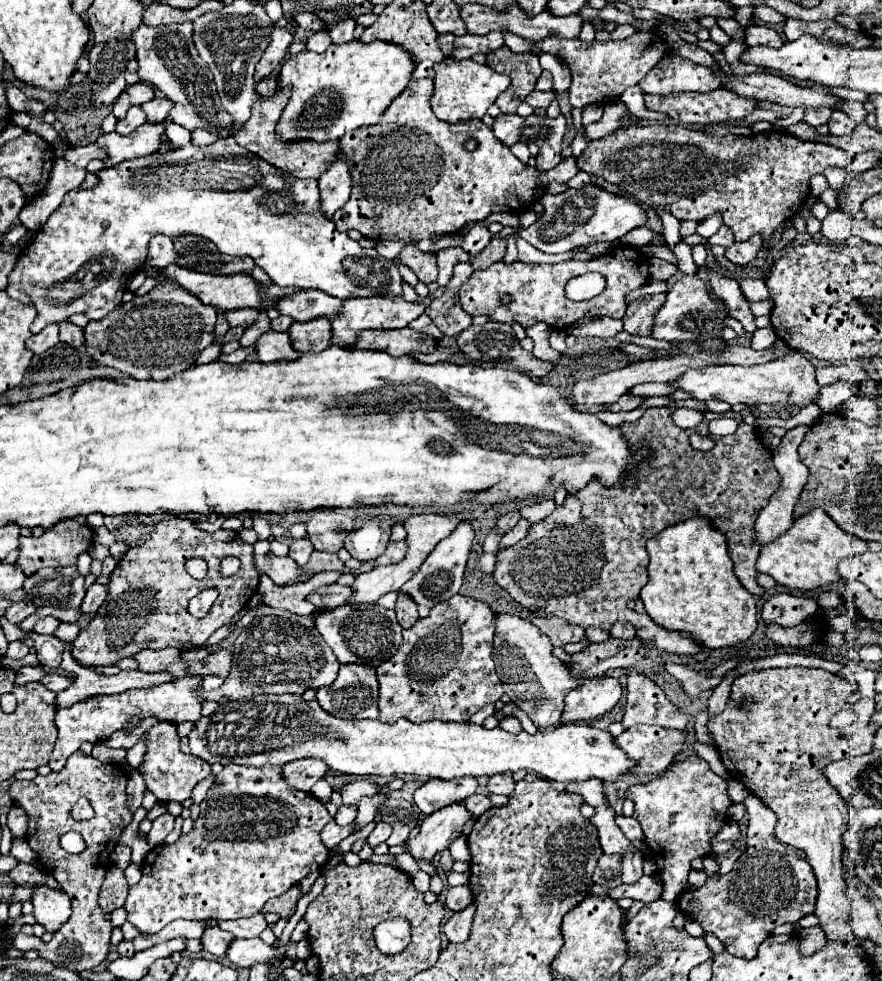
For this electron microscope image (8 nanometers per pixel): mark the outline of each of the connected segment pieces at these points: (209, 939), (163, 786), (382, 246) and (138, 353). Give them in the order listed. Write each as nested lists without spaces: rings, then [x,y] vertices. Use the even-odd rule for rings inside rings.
[[[217,926],[207,928],[207,930],[203,932],[203,938],[201,938],[203,948],[205,948],[207,952],[211,952],[213,956],[217,956],[217,958],[221,958],[221,956],[227,954],[227,948],[229,948],[229,944],[231,944],[233,940],[235,940],[235,936],[219,930]]]
[[[160,721],[155,726],[151,726],[145,732],[145,746],[147,746],[147,752],[143,756],[139,772],[145,780],[147,790],[153,792],[159,802],[171,802],[171,800],[183,802],[183,800],[187,800],[191,796],[191,790],[195,788],[195,784],[211,774],[211,766],[205,760],[201,760],[197,756],[183,754],[179,750],[177,728],[171,722]]]
[[[401,240],[401,242],[377,242],[375,244],[375,250],[383,256],[383,258],[387,258],[387,260],[393,260],[399,252],[401,252],[401,248],[407,244],[407,240]]]
[[[171,282],[155,286],[147,296],[135,296],[131,302],[117,306],[111,314],[107,314],[99,322],[89,322],[85,330],[85,348],[87,354],[111,368],[127,372],[131,378],[137,380],[167,380],[189,366],[195,364],[201,350],[213,344],[213,328],[217,320],[217,310],[213,306],[203,306],[193,294],[185,290],[175,290]]]

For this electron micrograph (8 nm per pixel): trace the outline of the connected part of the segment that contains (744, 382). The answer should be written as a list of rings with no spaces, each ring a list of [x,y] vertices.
[[[789,350],[785,356],[761,364],[761,366],[711,366],[707,370],[689,370],[687,374],[683,374],[683,378],[671,382],[675,386],[679,386],[681,390],[693,394],[693,398],[697,400],[723,400],[733,404],[747,404],[747,406],[755,406],[755,404],[769,404],[775,408],[775,412],[779,414],[779,418],[787,420],[791,418],[791,408],[797,406],[799,410],[803,410],[809,404],[817,404],[817,396],[819,396],[819,384],[815,380],[815,368],[813,364],[795,350]]]

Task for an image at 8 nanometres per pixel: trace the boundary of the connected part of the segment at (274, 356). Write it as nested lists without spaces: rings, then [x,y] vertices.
[[[265,332],[257,344],[255,352],[259,354],[261,362],[281,362],[281,360],[297,360],[301,354],[291,346],[287,332]]]

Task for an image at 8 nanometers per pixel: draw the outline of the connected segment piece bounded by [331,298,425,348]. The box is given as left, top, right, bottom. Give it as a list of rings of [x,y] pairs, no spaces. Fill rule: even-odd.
[[[355,298],[355,302],[343,302],[343,308],[337,316],[331,320],[331,344],[341,348],[353,348],[359,334],[355,330],[395,330],[395,328],[407,328],[409,322],[419,318],[425,312],[425,304],[411,304],[403,298],[397,298],[395,302],[387,302],[387,298]]]

